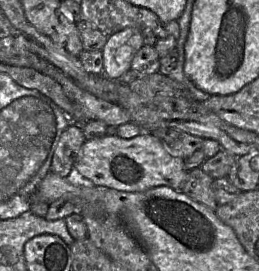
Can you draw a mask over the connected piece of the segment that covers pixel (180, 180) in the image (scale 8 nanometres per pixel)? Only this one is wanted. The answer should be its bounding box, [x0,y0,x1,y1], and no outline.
[74,132,188,192]

